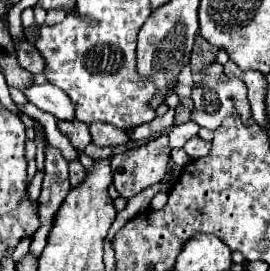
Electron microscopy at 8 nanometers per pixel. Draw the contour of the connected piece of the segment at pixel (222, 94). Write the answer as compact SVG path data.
M211 62L205 68L205 86L191 92L191 120L201 128L219 128L223 118L227 118L227 114L233 114L235 110L241 110L243 120L251 116L245 84L239 78L223 82L223 76L223 66Z

